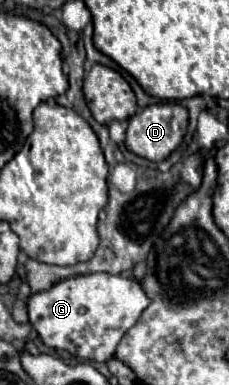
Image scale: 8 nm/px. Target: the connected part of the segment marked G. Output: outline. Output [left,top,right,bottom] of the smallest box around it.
[27,272,149,362]

